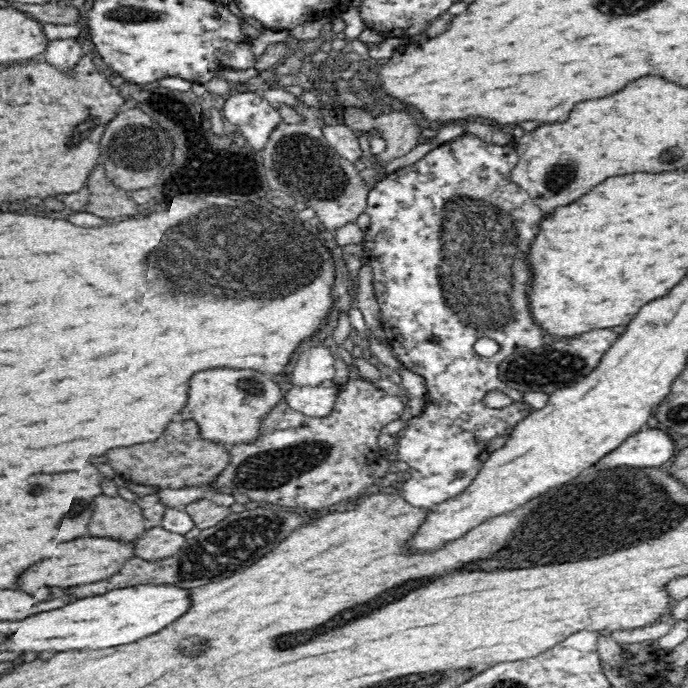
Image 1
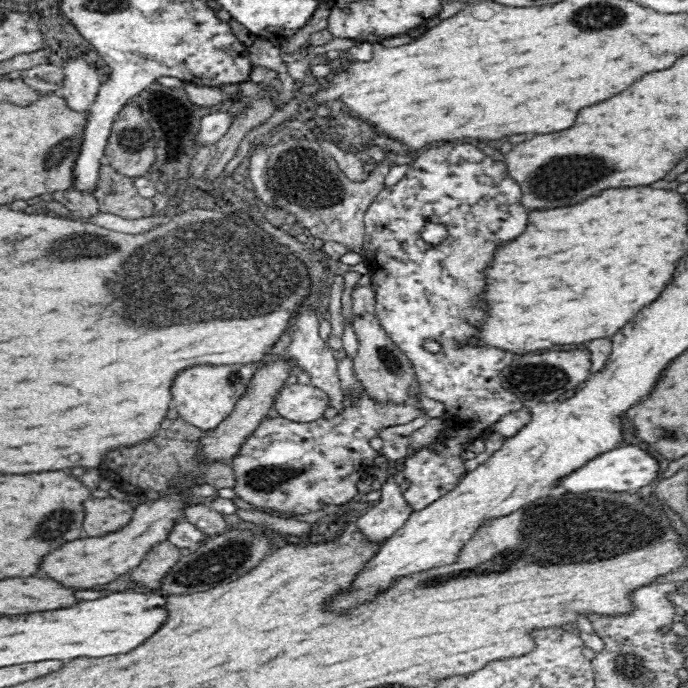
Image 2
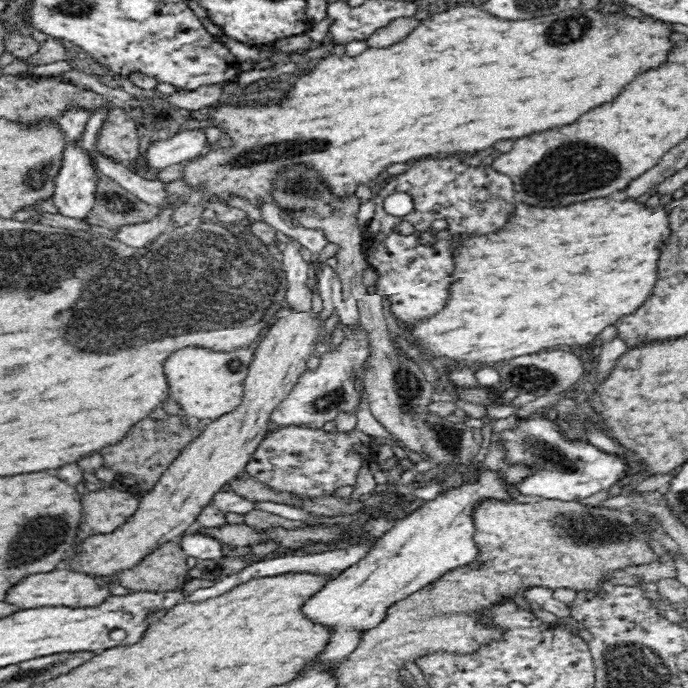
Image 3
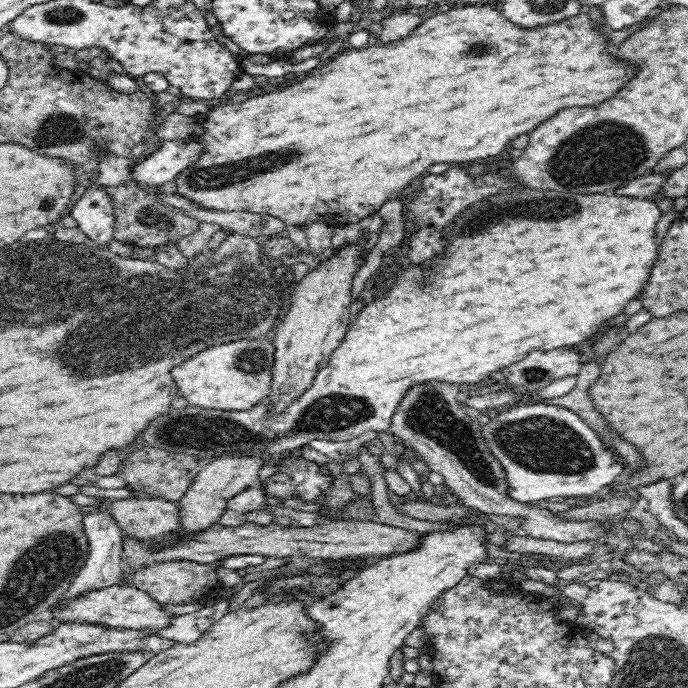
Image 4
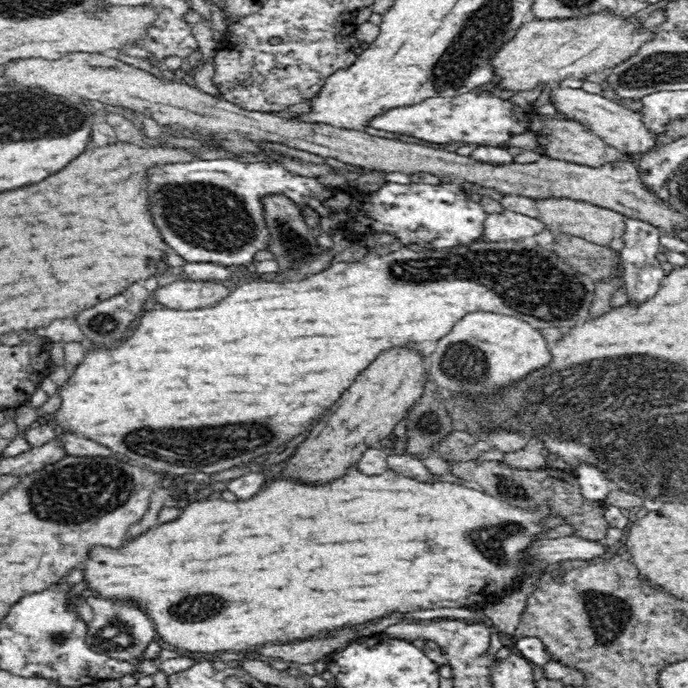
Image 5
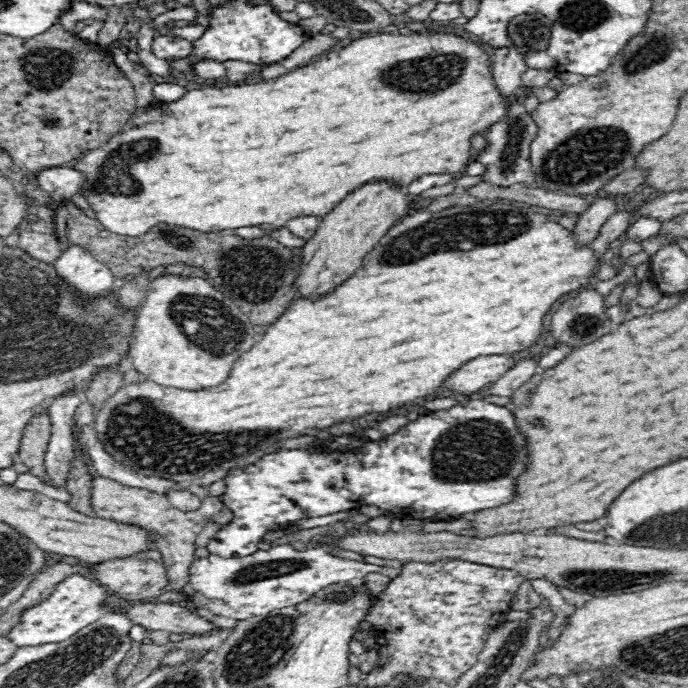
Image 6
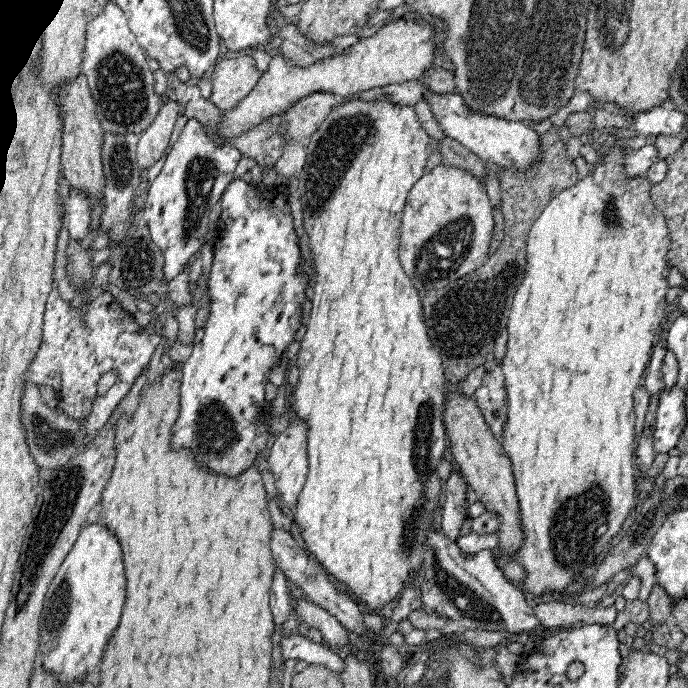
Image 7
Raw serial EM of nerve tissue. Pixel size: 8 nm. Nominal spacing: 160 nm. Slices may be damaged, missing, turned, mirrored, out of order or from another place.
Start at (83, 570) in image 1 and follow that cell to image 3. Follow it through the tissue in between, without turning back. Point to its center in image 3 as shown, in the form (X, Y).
(223, 451)

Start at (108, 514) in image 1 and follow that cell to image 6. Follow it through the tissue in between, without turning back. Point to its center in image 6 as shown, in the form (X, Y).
(174, 533)

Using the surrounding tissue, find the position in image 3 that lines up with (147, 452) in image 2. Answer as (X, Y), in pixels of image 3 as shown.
(153, 450)

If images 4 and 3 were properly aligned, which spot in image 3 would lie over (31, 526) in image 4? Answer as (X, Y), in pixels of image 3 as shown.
(6, 511)

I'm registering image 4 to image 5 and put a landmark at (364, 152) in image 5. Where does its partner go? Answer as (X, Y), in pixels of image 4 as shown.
(383, 537)

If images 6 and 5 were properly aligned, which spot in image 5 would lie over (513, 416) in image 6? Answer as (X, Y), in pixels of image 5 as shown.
(187, 248)

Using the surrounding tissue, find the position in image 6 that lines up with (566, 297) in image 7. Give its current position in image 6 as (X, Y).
(194, 190)

